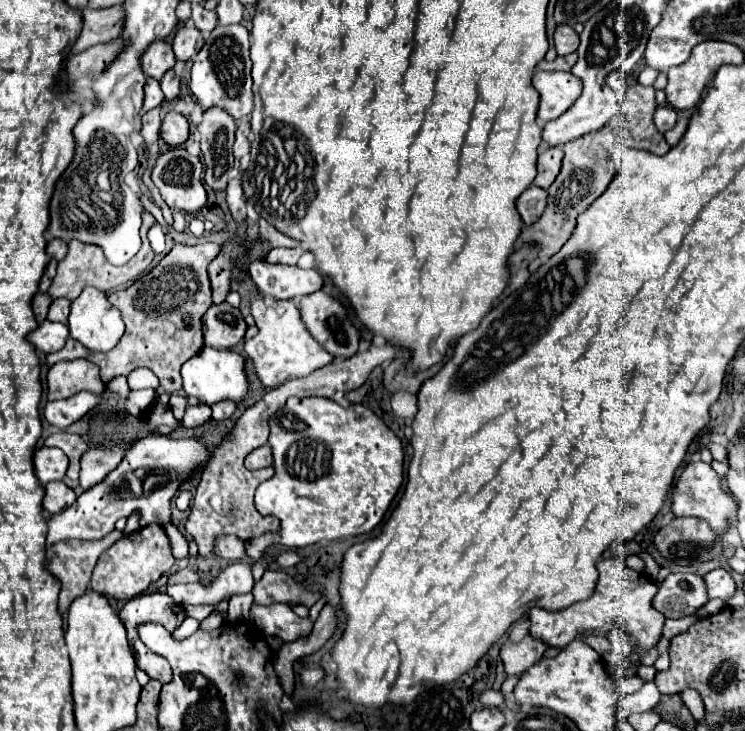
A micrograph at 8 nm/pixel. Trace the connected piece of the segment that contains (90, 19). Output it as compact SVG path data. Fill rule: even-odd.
M120 4L112 6L112 8L106 8L106 10L94 10L94 8L86 6L82 10L82 20L84 20L82 32L80 32L80 36L76 40L76 46L72 46L70 54L66 56L66 60L70 56L74 56L74 54L84 52L90 46L110 42L112 38L116 38L120 28L122 28L124 14L120 10Z

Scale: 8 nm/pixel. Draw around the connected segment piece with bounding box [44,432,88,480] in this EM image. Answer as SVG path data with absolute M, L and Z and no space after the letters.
M56 432L56 434L48 436L44 444L46 444L46 446L56 446L56 448L60 448L60 450L68 456L70 464L68 464L68 472L66 472L66 476L68 476L70 480L78 480L78 470L80 470L78 460L80 460L80 454L82 454L84 450L88 450L86 442L84 442L78 434Z

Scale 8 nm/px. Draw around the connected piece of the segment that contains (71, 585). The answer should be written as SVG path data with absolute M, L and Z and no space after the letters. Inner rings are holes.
M114 530L106 538L102 538L102 540L66 540L66 542L54 544L52 548L46 550L46 570L54 578L58 578L60 584L62 584L62 588L60 588L60 600L58 600L58 612L62 616L68 614L68 606L72 604L72 600L76 596L80 596L80 594L86 592L86 588L90 584L90 574L92 574L92 568L94 568L98 556L108 548L108 544L112 544L120 536L122 536L122 532Z

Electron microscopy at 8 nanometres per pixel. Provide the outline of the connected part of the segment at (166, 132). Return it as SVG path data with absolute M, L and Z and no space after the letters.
M170 110L170 112L164 116L164 120L162 120L162 130L160 130L162 140L164 140L168 146L174 148L174 146L182 146L182 144L188 140L188 134L190 134L190 124L188 124L188 120L186 120L182 114Z

